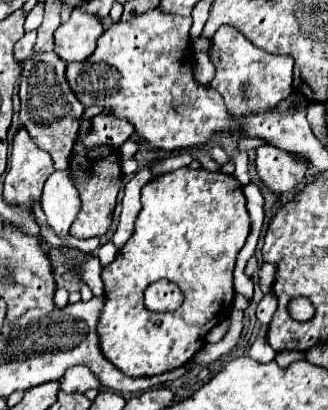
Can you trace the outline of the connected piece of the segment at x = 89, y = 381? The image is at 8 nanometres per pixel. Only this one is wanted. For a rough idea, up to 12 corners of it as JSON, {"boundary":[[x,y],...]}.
{"boundary":[[74,366],[60,378],[68,394],[84,394],[102,384],[86,366]]}

